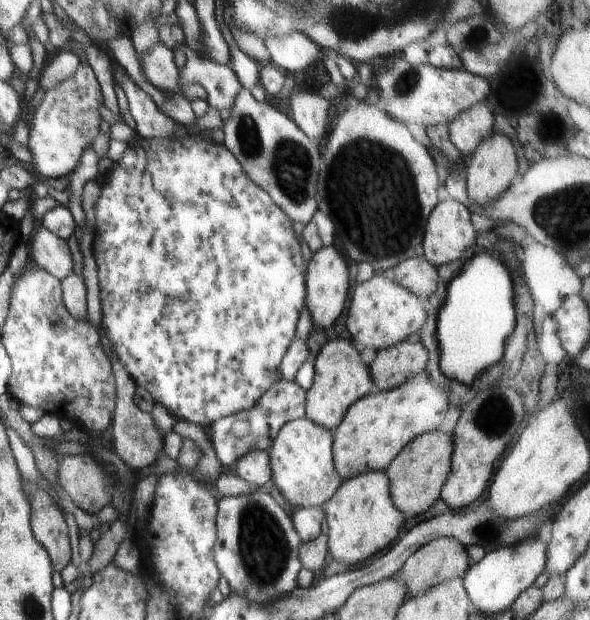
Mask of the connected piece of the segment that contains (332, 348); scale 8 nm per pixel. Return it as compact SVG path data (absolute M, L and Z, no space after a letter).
M332 338L322 346L312 363L315 375L312 386L306 391L305 416L333 432L345 418L348 408L374 390L369 368L362 364L360 348L354 341Z

